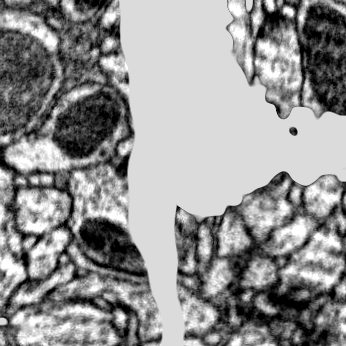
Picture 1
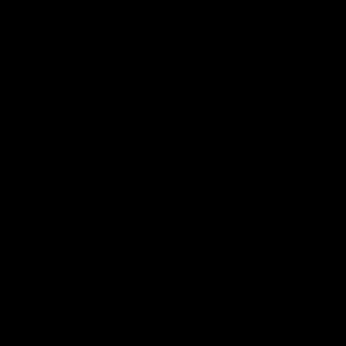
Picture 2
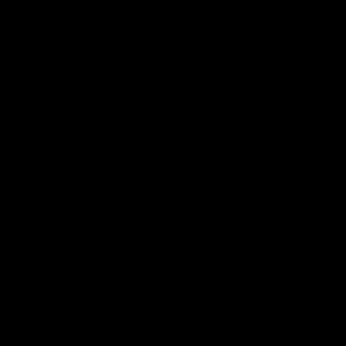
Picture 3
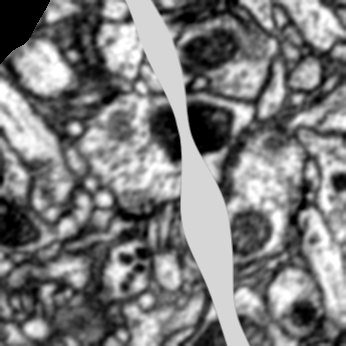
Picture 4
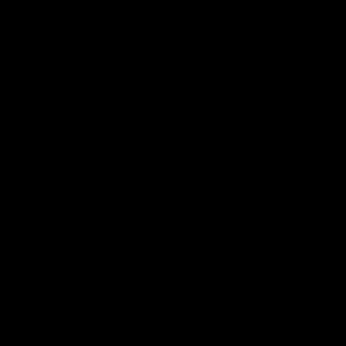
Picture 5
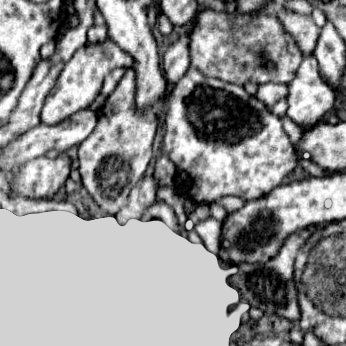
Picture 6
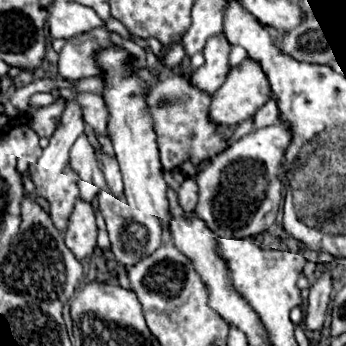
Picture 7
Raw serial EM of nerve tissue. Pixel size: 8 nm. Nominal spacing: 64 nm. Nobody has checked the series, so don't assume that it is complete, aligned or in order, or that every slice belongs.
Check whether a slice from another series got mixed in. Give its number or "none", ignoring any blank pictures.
none

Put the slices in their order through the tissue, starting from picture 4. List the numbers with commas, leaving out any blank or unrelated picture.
4, 6, 1, 7

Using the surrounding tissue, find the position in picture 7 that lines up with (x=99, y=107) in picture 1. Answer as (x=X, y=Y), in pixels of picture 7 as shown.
(x=239, y=214)

